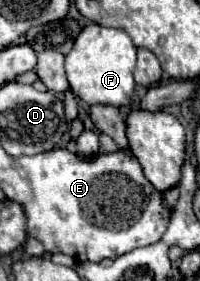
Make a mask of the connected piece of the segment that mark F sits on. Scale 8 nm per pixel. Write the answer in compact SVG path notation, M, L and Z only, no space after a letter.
M101 25L85 27L71 53L65 57L65 71L75 97L85 101L87 105L113 105L125 107L131 103L135 93L133 69L137 61L137 47L131 37L121 29L109 29Z

